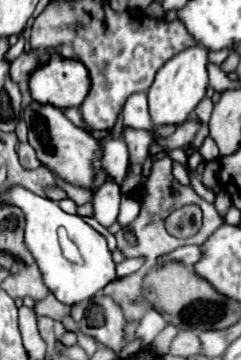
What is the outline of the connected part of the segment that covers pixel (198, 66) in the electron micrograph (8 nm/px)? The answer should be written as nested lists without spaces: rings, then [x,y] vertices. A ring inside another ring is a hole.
[[[188,47],[182,53],[174,55],[164,67],[156,73],[156,79],[148,91],[150,117],[154,125],[180,125],[188,119],[188,115],[196,109],[196,105],[204,99],[208,87],[208,49]]]

